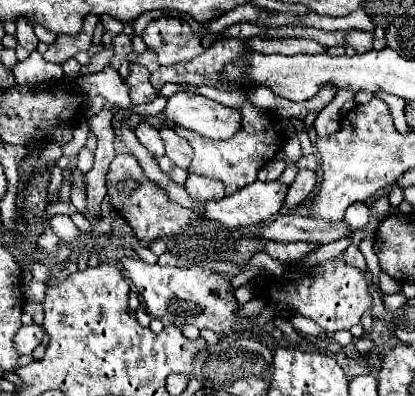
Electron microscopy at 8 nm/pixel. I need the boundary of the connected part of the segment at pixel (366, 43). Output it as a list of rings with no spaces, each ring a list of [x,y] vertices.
[[[346,31],[344,47],[354,47],[358,53],[372,51],[372,33],[366,33],[366,31]]]

